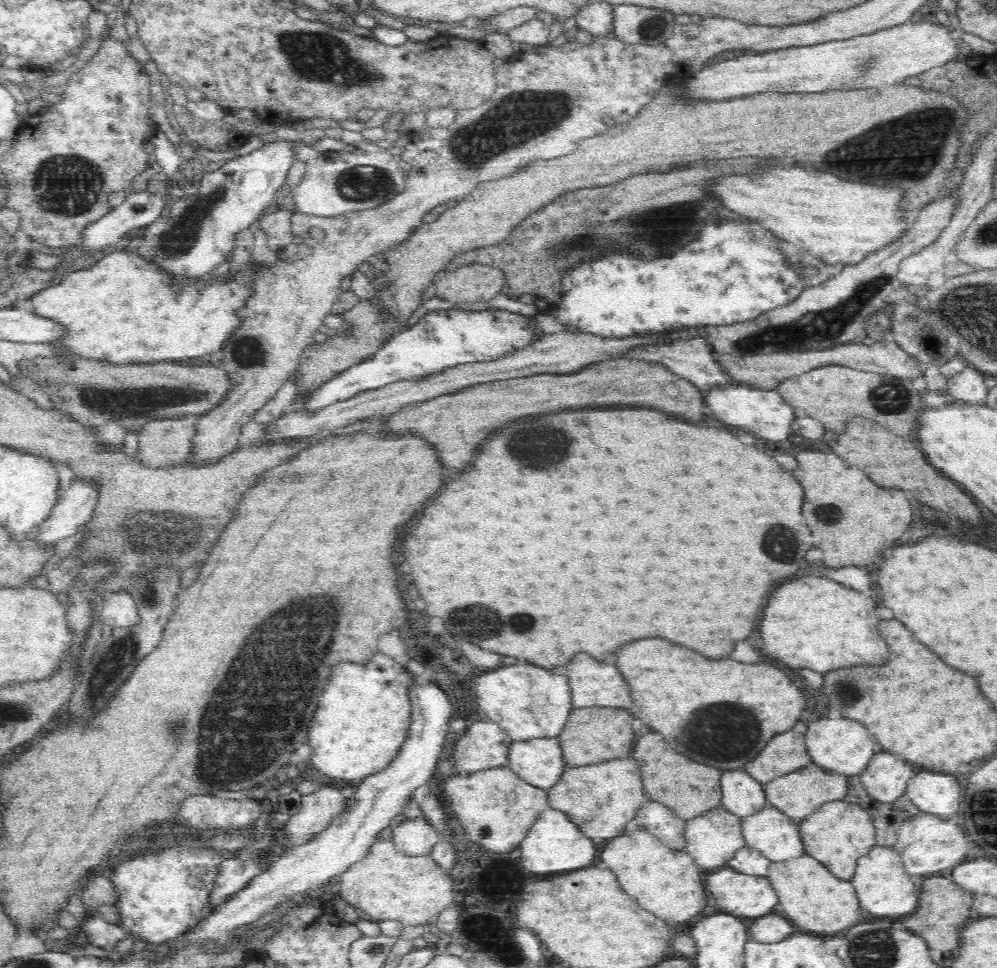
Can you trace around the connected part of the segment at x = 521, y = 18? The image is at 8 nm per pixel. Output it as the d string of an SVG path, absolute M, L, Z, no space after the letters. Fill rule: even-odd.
M518 6L505 10L503 13L489 16L487 21L484 18L468 17L461 21L460 24L466 26L466 28L472 28L472 30L490 30L490 32L507 34L508 30L534 19L538 11L539 8Z

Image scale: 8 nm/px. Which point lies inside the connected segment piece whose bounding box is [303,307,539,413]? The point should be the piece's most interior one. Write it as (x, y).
(443, 338)

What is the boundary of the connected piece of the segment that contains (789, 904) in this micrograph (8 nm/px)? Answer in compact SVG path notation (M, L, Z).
M799 856L788 859L788 862L774 862L770 865L766 878L780 898L782 914L804 930L816 934L836 934L858 924L860 920L860 904L854 886L830 874L812 856Z

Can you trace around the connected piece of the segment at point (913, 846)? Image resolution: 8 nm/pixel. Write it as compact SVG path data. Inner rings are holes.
M924 812L900 826L897 832L897 842L894 850L902 856L906 872L910 876L924 876L924 878L928 877L926 874L954 868L956 864L964 862L966 854L970 850L968 840L958 826L954 826L954 824L950 824L938 816L924 814Z

